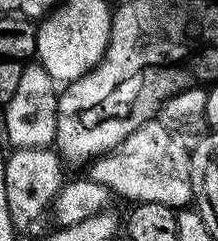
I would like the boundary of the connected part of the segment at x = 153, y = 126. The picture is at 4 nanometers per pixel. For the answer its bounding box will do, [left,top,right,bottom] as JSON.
[87,119,194,210]

